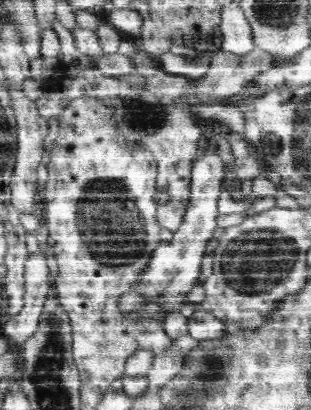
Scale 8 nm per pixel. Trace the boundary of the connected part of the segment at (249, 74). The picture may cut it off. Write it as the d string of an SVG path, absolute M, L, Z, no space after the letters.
M125 37L123 39L120 46L120 53L130 56L136 63L135 72L142 76L146 76L146 80L148 81L146 90L132 88L132 86L126 84L126 82L122 82L114 77L105 76L98 68L88 68L74 76L68 76L61 70L48 81L46 88L44 88L45 91L49 89L49 94L52 94L52 96L48 94L48 96L36 100L38 111L45 119L49 119L52 116L59 117L61 110L64 110L64 106L66 106L70 100L74 100L74 98L78 98L78 96L82 96L83 94L97 96L97 98L103 98L103 100L109 102L109 104L115 104L117 108L120 108L118 116L124 118L124 122L122 122L122 133L134 134L136 138L132 139L140 139L140 141L146 143L147 148L155 155L158 163L157 185L164 185L164 187L170 191L170 195L172 195L172 202L170 202L170 205L183 205L183 202L188 199L189 194L189 178L191 177L192 159L197 152L197 142L200 142L202 136L200 135L200 129L196 126L195 116L191 110L189 110L189 104L185 103L215 103L217 101L220 102L224 97L238 94L246 83L255 79L261 72L266 72L270 69L269 62L271 58L258 48L254 48L245 58L238 58L231 52L220 49L219 51L211 53L208 74L206 74L204 78L193 81L185 76L169 74L166 70L163 70L156 56L152 53L148 53L148 51L144 49L141 44L138 45L136 40L132 37Z

